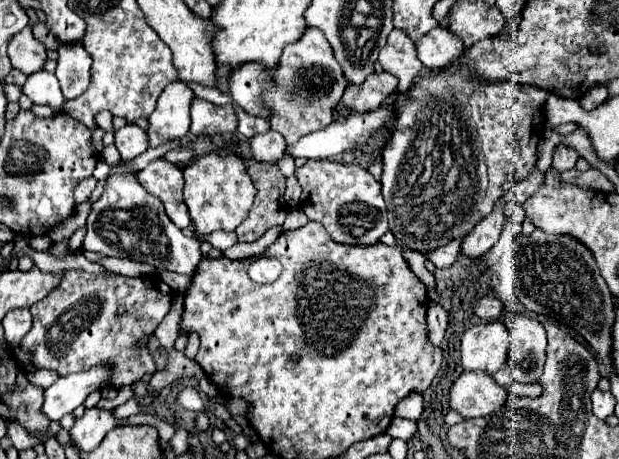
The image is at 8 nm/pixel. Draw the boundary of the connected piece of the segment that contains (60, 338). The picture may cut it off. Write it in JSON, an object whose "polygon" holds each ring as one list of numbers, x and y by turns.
{"polygon":[[67,271,63,277,63,283,47,295,47,299,31,305,33,315,33,327,23,337,21,347,27,347,33,353,35,367,53,369,61,377,71,373,87,371,89,367,97,363,107,363,115,367,115,389,121,389,125,385,131,385,133,381,141,379,145,373,155,373,155,361,147,345,137,345,141,337,149,337,155,333,157,325,163,321,163,317,171,309,171,289,163,281,151,281,147,277,131,279,123,275,89,275,85,271]]}

